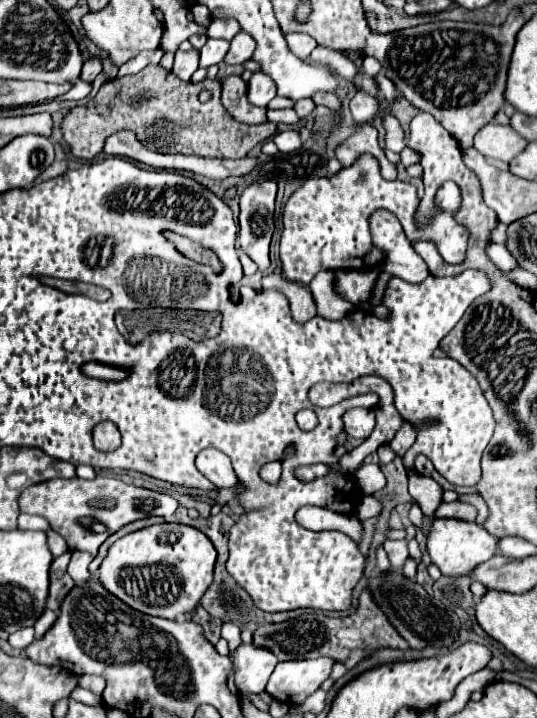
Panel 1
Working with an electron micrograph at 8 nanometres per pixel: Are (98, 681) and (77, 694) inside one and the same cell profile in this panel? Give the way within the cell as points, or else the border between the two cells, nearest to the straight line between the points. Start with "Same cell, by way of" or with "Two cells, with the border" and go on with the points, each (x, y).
Two cells, with the border (78, 685), (82, 688), (91, 690), (92, 692), (94, 692), (94, 694), (101, 695)

